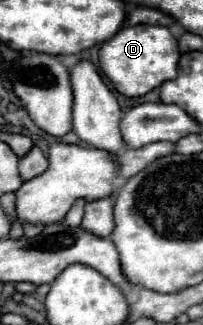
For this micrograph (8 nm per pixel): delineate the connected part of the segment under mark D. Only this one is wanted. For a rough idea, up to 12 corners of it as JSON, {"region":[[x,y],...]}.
{"region":[[126,25],[100,47],[114,89],[140,97],[178,75],[168,27]]}

